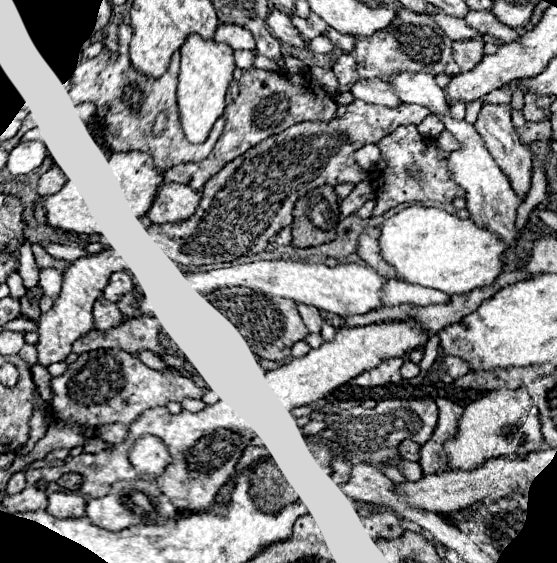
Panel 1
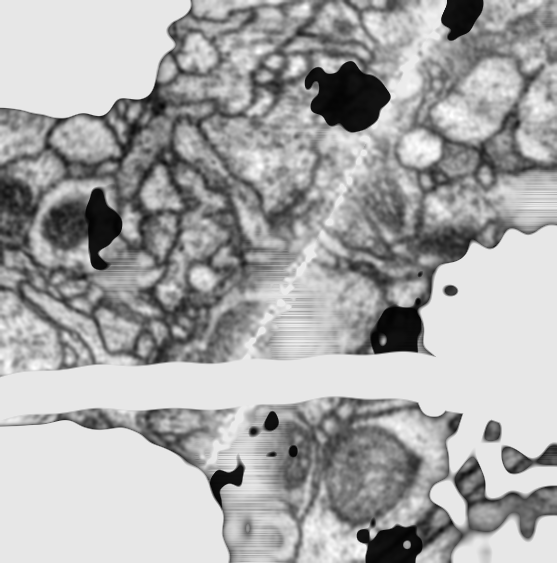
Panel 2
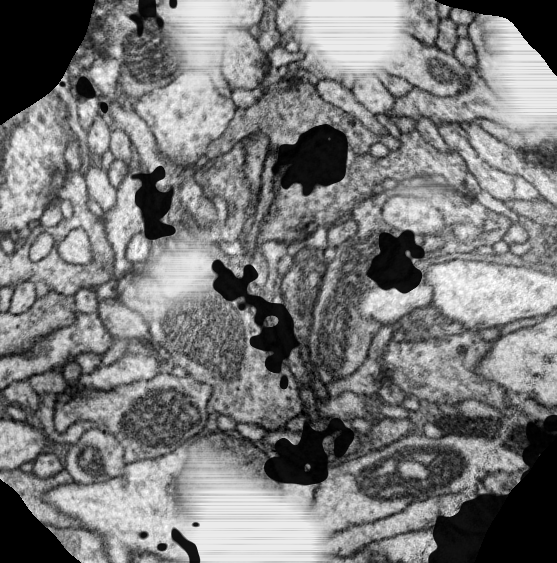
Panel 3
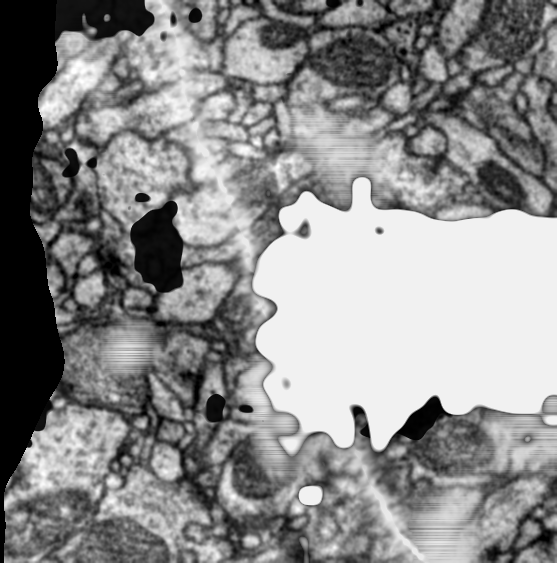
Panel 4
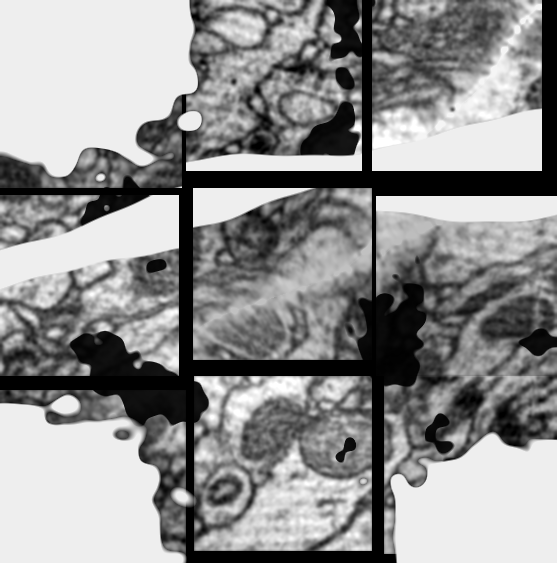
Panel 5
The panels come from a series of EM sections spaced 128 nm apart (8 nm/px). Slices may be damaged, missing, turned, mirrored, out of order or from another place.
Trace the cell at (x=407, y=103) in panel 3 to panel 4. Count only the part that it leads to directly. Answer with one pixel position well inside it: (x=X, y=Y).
(x=360, y=11)

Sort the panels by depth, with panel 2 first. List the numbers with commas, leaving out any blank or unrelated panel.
2, 3, 5, 1, 4

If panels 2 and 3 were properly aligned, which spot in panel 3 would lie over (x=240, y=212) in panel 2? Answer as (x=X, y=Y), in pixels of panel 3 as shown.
(x=264, y=210)

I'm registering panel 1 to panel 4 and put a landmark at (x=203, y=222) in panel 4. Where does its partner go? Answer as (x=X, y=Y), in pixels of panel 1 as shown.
(x=199, y=97)

